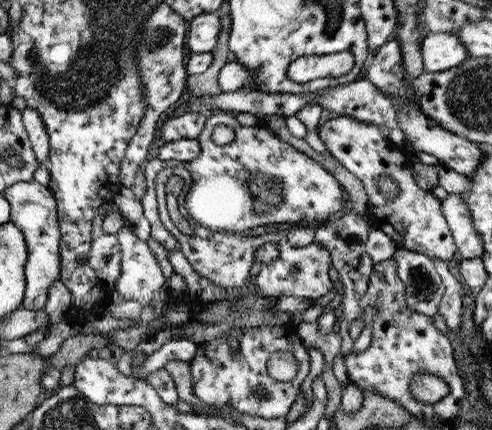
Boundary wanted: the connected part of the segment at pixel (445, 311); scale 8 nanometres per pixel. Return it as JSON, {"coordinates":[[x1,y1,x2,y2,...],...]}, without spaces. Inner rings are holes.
{"coordinates":[[433,258,434,269,444,283,444,294,438,305,438,312,445,318,449,330,460,330,462,320,462,283,450,272,448,263,445,263,440,258]]}

